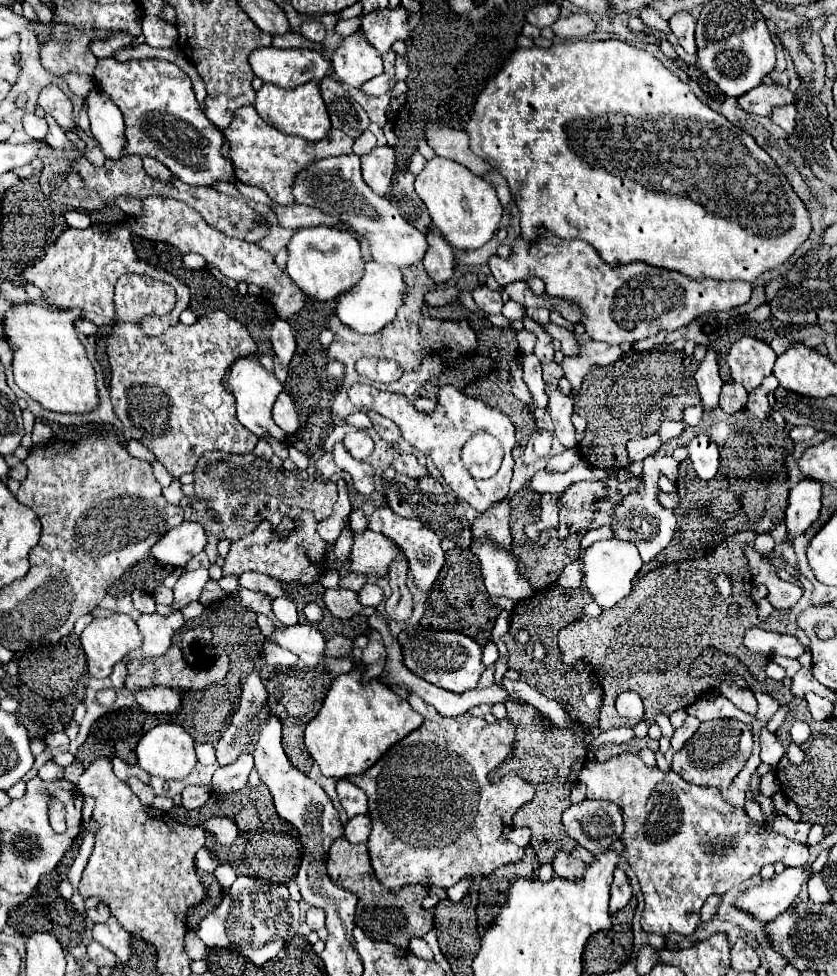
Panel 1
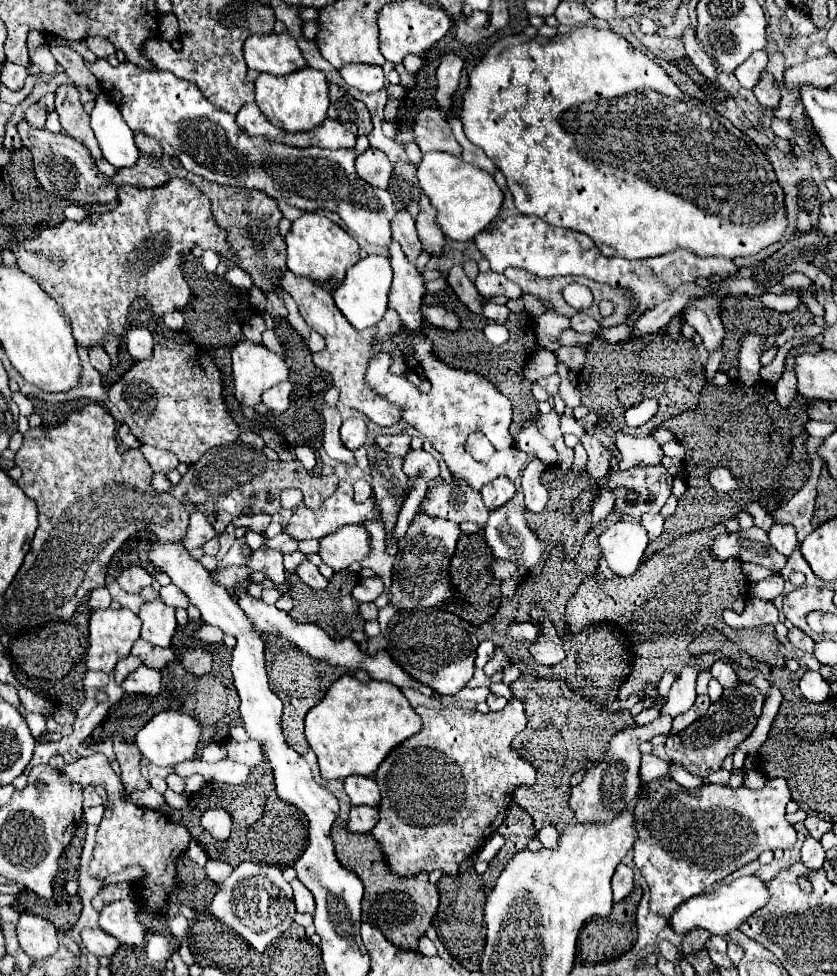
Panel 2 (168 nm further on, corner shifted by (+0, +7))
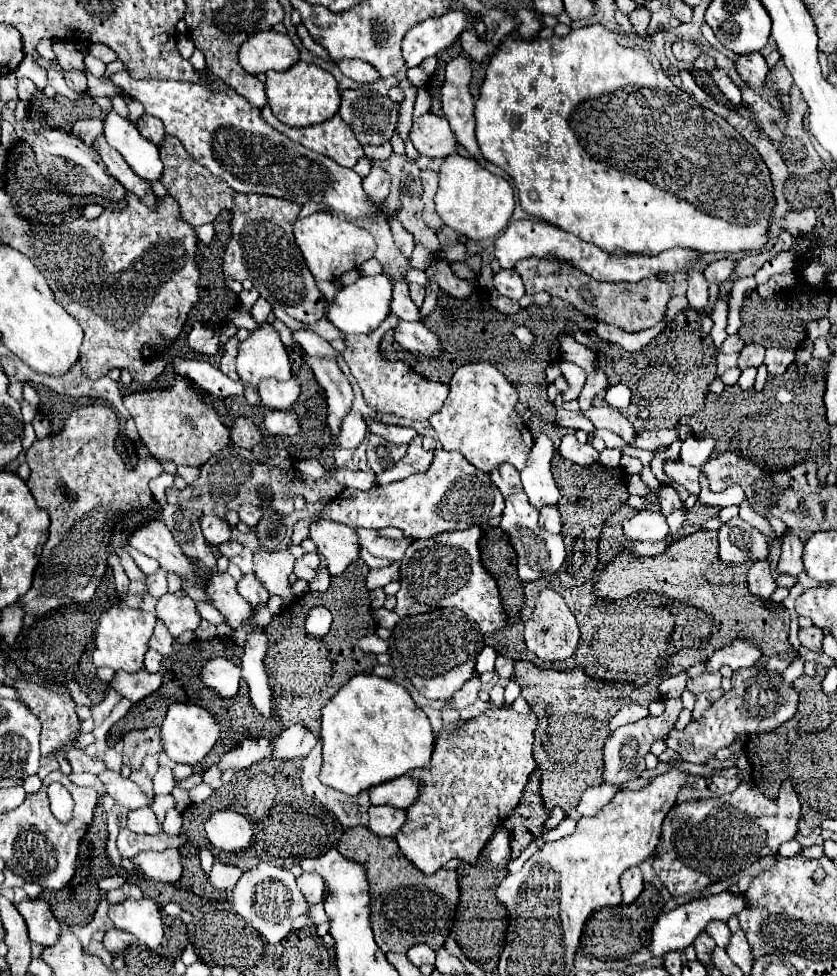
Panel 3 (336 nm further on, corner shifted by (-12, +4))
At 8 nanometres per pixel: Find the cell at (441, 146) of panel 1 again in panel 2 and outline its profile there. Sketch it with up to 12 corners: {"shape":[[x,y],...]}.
{"shape":[[424,108],[412,124],[422,154],[462,154],[438,108]]}

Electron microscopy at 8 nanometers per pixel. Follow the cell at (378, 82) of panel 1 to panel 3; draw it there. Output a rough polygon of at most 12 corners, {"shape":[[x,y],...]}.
{"shape":[[342,59],[338,67],[356,83],[374,83],[380,73],[360,59]]}

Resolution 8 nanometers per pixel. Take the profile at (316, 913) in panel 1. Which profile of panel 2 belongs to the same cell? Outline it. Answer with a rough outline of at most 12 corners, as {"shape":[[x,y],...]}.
{"shape":[[294,878],[294,902],[298,912],[314,912],[310,890]]}

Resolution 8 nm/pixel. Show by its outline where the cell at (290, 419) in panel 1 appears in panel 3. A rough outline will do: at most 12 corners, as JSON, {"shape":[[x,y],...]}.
{"shape":[[288,381],[260,383],[260,399],[270,409],[290,409],[302,389]]}

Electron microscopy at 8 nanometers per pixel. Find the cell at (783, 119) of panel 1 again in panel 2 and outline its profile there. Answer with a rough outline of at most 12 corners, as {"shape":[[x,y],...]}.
{"shape":[[766,70],[754,86],[754,96],[764,108],[778,108],[778,82]]}

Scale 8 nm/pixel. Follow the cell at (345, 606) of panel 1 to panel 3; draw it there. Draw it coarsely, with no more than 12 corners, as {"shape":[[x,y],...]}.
{"shape":[[306,553],[296,561],[294,575],[312,581],[320,569],[320,557]]}

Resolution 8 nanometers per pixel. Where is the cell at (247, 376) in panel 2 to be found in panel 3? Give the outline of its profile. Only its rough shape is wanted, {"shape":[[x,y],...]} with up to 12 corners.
{"shape":[[264,323],[240,343],[240,381],[292,377],[278,331]]}

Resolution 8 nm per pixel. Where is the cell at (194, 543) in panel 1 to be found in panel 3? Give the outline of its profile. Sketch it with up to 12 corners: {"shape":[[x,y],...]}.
{"shape":[[214,515],[200,519],[202,533],[210,545],[230,539],[232,529]]}

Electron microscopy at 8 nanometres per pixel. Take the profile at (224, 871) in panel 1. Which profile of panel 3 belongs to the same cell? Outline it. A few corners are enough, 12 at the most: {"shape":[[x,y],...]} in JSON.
{"shape":[[214,863],[208,879],[220,891],[232,891],[242,871]]}

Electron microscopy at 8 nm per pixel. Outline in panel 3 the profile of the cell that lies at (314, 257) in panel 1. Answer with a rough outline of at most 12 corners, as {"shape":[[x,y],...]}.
{"shape":[[326,211],[294,223],[316,281],[376,253],[366,229]]}

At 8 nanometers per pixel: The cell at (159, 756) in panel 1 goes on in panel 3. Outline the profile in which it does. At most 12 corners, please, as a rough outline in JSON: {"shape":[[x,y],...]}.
{"shape":[[170,705],[160,727],[172,761],[198,765],[220,727],[204,707]]}

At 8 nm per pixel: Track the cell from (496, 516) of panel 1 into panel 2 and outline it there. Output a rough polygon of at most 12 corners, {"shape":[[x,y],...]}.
{"shape":[[500,476],[480,494],[488,510],[514,496],[514,482]]}

